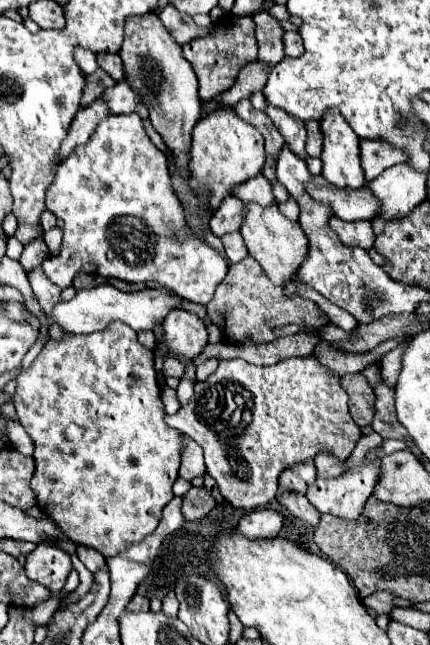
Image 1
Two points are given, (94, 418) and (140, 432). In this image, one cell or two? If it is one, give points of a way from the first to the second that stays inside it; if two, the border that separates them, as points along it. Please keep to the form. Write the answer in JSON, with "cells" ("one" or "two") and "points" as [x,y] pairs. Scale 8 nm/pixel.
{"cells":"one","points":[[121,425],[140,429]]}

